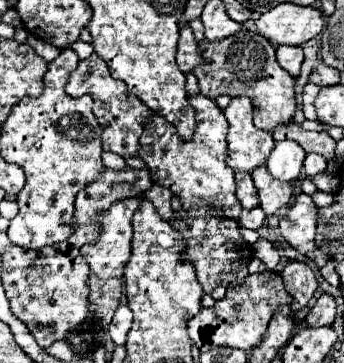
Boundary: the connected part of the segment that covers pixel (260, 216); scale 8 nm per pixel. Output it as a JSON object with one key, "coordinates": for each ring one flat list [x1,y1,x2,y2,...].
{"coordinates":[[257,206,253,210,243,210,241,212,241,218,239,218,239,224,243,228,251,228,251,230,259,230,265,222,265,212]]}

